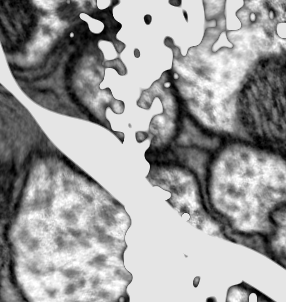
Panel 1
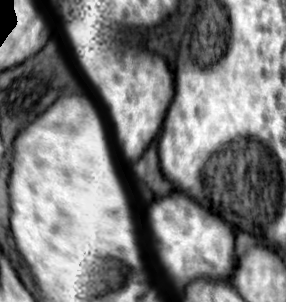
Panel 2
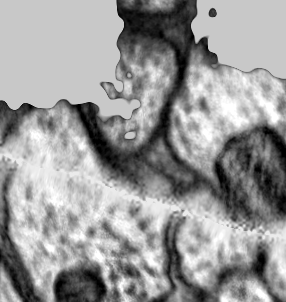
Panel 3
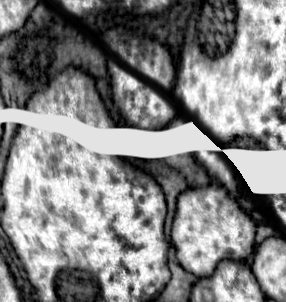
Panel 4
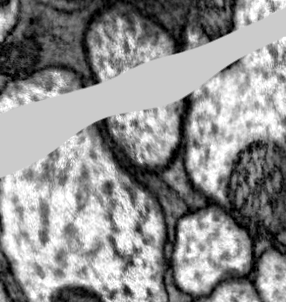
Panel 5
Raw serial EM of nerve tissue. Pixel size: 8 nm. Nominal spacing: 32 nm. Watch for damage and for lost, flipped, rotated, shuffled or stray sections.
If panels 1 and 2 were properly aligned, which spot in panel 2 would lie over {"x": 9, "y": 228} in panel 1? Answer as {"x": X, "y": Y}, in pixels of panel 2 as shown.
{"x": 21, "y": 135}

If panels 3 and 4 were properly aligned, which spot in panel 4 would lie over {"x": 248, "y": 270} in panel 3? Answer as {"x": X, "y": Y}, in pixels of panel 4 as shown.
{"x": 240, "y": 266}

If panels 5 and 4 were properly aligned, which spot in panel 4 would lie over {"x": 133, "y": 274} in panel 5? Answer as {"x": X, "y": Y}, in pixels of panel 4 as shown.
{"x": 133, "y": 253}

